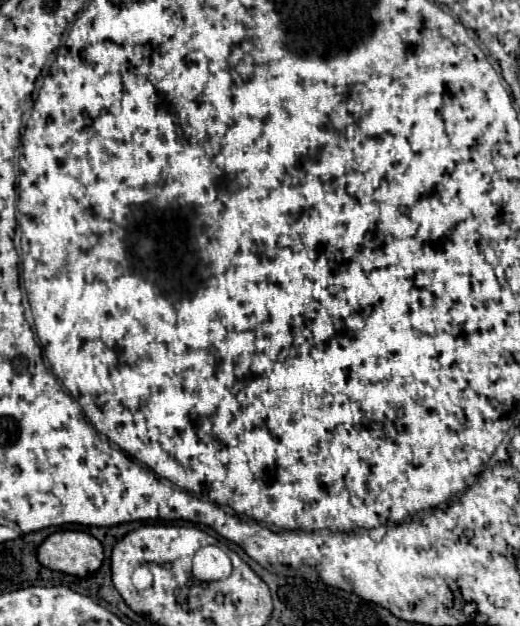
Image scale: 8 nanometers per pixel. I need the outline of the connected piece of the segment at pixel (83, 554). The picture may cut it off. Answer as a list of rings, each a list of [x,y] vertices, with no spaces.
[[[55,531],[39,545],[37,559],[47,569],[87,577],[101,567],[103,547],[83,531]]]

